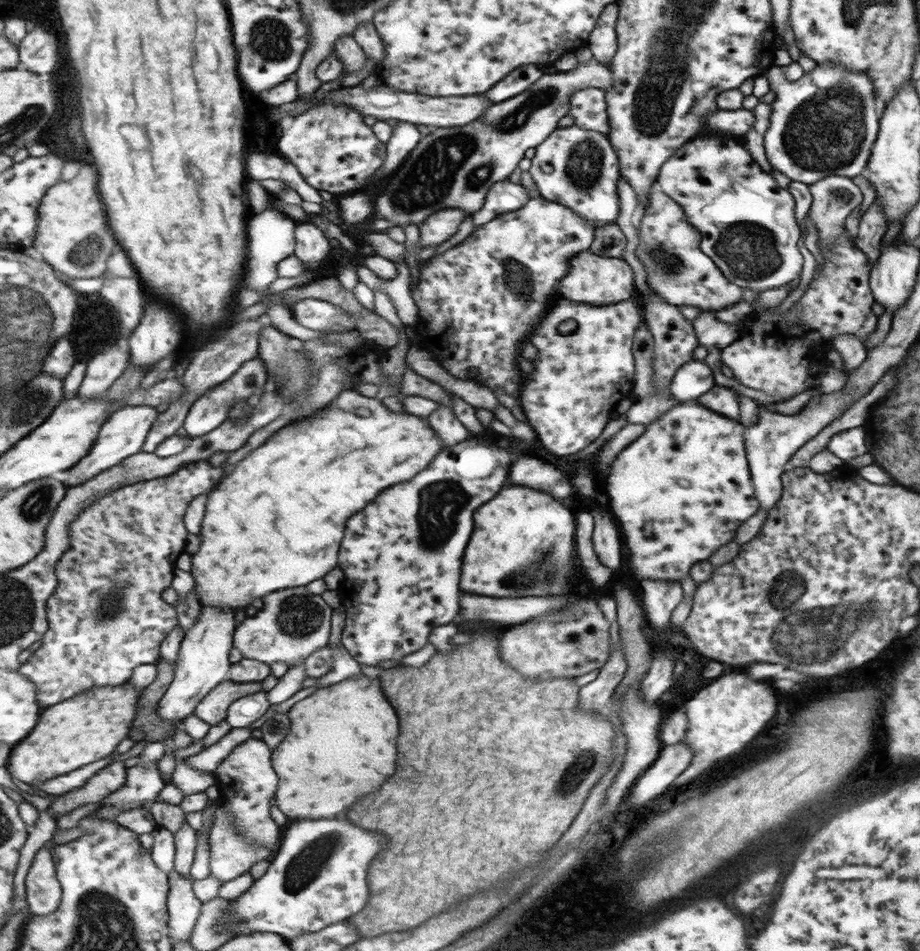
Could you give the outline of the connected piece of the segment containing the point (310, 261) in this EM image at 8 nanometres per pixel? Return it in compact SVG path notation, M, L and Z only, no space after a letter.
M298 222L295 236L295 255L304 262L307 269L320 272L325 258L333 249L331 241L325 237L323 230L317 229L310 222Z

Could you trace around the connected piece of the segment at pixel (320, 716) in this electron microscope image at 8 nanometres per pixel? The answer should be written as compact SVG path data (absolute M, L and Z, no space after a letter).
M361 673L360 675L348 678L343 682L334 684L329 687L320 688L313 694L296 702L287 712L290 716L292 725L290 733L283 739L283 742L273 751L272 761L277 774L281 776L281 784L276 792L276 804L282 812L291 818L299 818L299 820L319 820L319 818L333 818L343 814L351 804L355 804L359 798L363 798L369 792L375 792L381 784L385 784L389 780L389 776L395 774L397 770L397 740L399 740L399 716L395 712L395 708L391 706L391 702L387 700L383 688L382 681L371 679Z

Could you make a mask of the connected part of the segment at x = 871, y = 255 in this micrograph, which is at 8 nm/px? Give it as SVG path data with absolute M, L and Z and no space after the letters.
M873 201L858 219L858 231L854 238L856 247L865 252L868 265L879 258L881 237L885 234L887 224L882 208Z

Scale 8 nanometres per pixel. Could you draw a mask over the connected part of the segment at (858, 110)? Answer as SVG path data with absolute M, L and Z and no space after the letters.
M819 63L813 67L813 70L803 73L803 76L800 76L797 80L789 82L789 80L785 80L784 69L785 67L778 67L772 64L763 74L769 83L769 93L773 96L770 102L771 114L769 126L764 132L764 153L769 166L782 172L791 181L803 182L806 185L816 183L817 180L824 179L826 176L844 176L851 179L857 176L857 174L863 173L868 165L871 148L875 143L875 134L879 134L877 132L877 114L875 114L874 86L870 78L865 73L850 71L837 63Z

